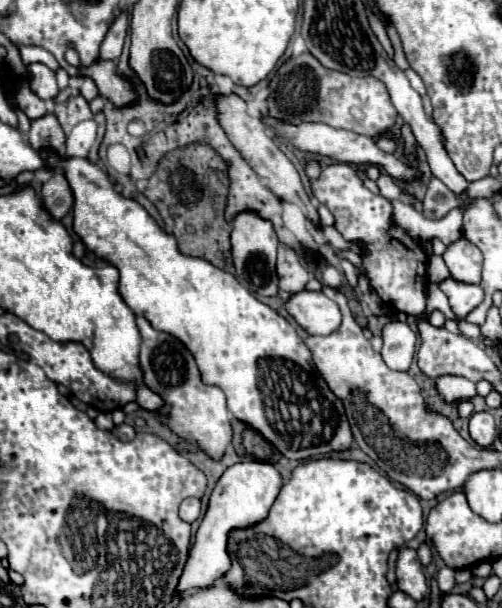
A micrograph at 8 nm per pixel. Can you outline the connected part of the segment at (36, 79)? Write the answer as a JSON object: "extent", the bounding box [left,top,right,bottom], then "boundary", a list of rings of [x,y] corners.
{"extent":[26,63,58,101],"boundary":[[[32,63],[26,69],[28,69],[28,85],[40,99],[46,101],[46,99],[54,99],[58,95],[54,71],[50,71],[42,63]]]}

